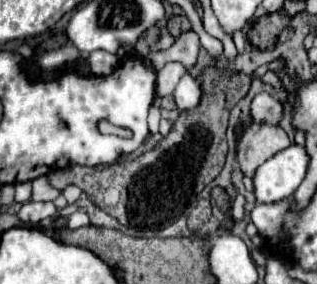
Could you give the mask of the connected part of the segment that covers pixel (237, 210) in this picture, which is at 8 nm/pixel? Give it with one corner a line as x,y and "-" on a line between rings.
236,196
236,198
234,198
232,210
230,210
230,216
232,216
234,220
244,220
244,218
246,218
246,208
244,208
244,204
246,204
244,196

